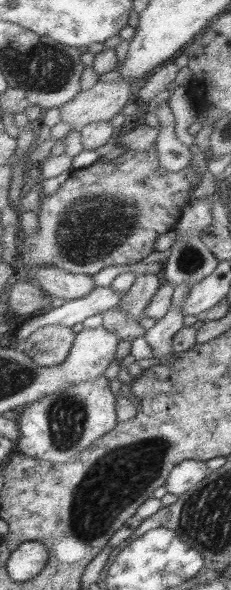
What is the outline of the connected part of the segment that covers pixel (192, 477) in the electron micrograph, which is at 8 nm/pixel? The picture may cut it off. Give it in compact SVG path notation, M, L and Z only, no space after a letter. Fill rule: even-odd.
M193 459L182 460L182 462L179 462L166 477L164 482L165 490L178 497L209 474L206 461Z

